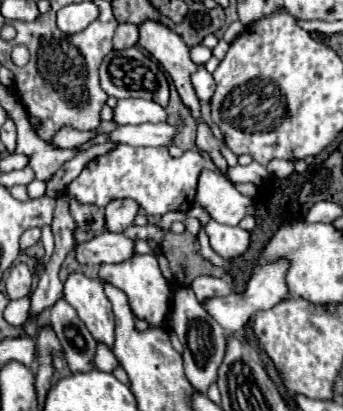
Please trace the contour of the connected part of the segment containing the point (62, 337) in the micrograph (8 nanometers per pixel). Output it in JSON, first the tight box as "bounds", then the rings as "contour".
{"bounds":[50,300,98,372],"contour":[[[58,300],[52,306],[50,324],[64,348],[64,358],[72,372],[92,372],[98,342],[92,338],[76,310],[66,302]]]}

